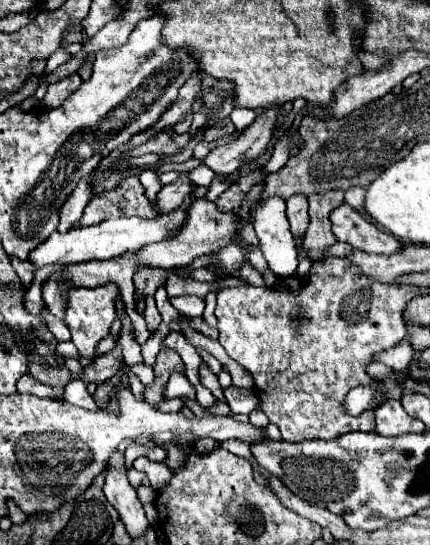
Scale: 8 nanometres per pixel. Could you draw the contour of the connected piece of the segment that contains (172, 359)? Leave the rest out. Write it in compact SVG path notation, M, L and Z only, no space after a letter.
M162 349L153 365L153 371L155 371L155 389L163 389L169 381L171 371L185 375L185 365L176 351Z

